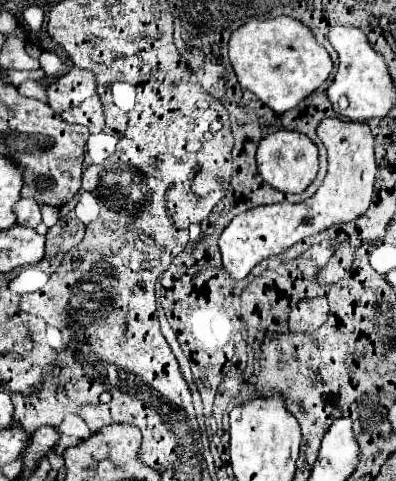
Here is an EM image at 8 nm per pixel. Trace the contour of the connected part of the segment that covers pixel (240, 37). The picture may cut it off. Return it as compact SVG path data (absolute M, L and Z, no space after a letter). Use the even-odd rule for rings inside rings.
M291 16L251 20L237 28L229 40L229 60L235 68L239 84L251 90L277 114L291 110L315 92L333 68L329 52L317 42L311 28Z

